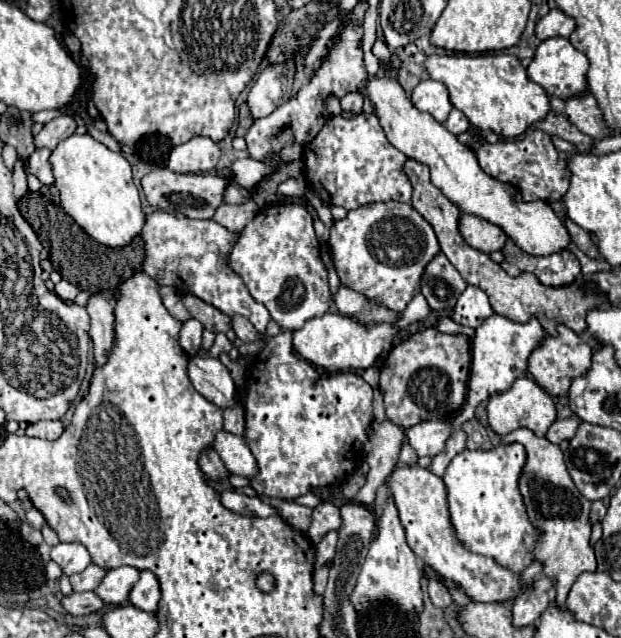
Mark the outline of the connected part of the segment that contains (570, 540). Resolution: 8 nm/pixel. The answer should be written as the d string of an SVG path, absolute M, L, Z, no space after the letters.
M517 429L503 437L503 443L513 443L513 441L523 443L527 449L527 463L525 463L525 473L519 479L519 489L531 523L541 529L541 537L535 547L535 559L545 565L543 573L555 579L555 589L557 589L555 603L563 607L565 597L575 579L585 571L595 571L595 555L589 545L591 501L587 501L577 491L571 475L567 473L563 451L559 449L559 445L547 441L545 437L537 437L531 429Z

